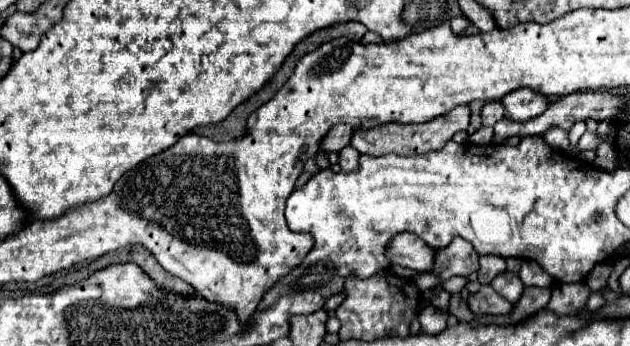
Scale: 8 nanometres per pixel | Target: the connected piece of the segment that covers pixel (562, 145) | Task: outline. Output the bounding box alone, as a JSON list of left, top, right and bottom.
[539,127,569,149]

